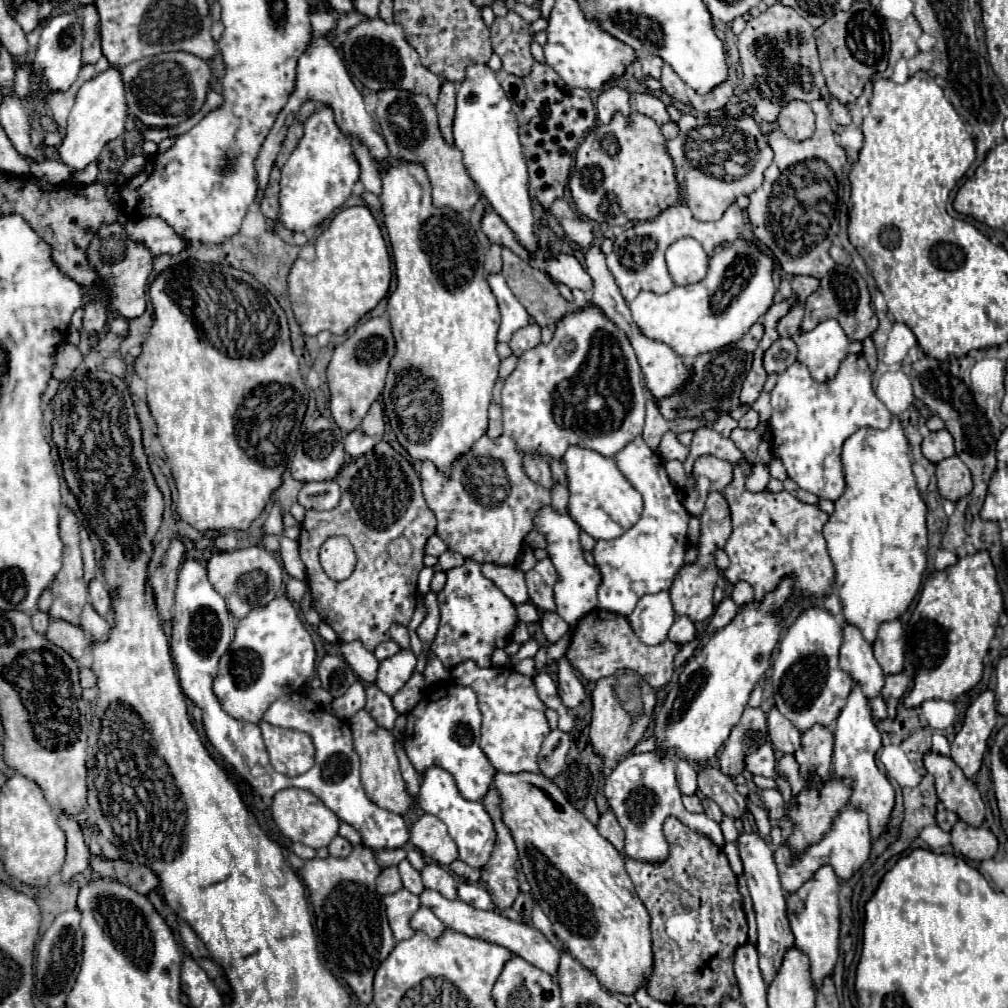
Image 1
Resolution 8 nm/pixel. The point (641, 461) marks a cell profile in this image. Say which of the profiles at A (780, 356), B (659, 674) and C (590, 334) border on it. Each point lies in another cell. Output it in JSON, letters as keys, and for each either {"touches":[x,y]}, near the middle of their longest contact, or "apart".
{"A":"apart","B":{"touches":[612,611]},"C":{"touches":[626,445]}}

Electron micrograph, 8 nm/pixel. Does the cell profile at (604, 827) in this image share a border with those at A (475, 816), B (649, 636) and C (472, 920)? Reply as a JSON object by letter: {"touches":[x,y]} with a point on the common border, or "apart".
{"A":"apart","B":"apart","C":"apart"}

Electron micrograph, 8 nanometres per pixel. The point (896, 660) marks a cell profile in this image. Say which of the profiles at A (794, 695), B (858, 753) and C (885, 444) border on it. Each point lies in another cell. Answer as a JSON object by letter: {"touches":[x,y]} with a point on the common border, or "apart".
{"A":"apart","B":"apart","C":{"touches":[879,624]}}

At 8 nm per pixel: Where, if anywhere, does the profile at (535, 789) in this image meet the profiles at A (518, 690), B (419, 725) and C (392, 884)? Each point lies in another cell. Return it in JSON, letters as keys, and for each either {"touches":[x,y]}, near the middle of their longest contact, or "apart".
{"A":{"touches":[517,772]},"B":{"touches":[492,779]},"C":"apart"}

